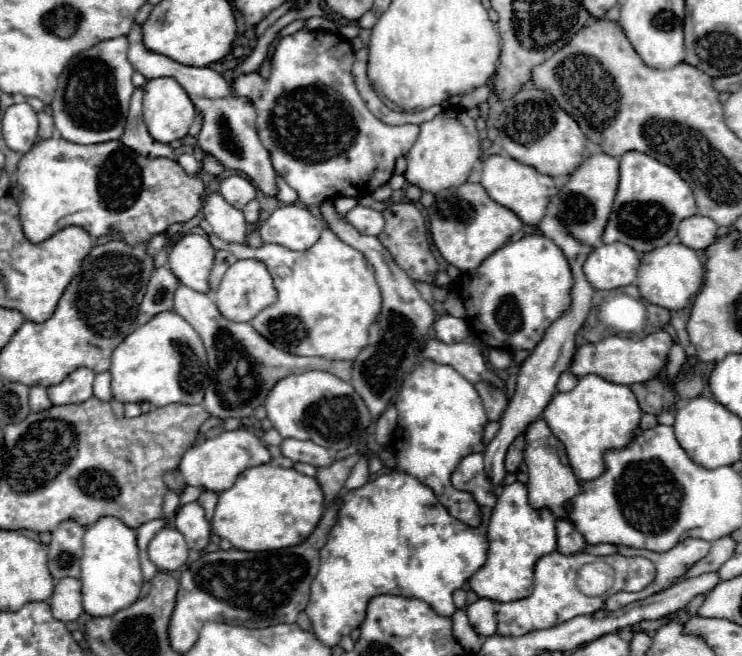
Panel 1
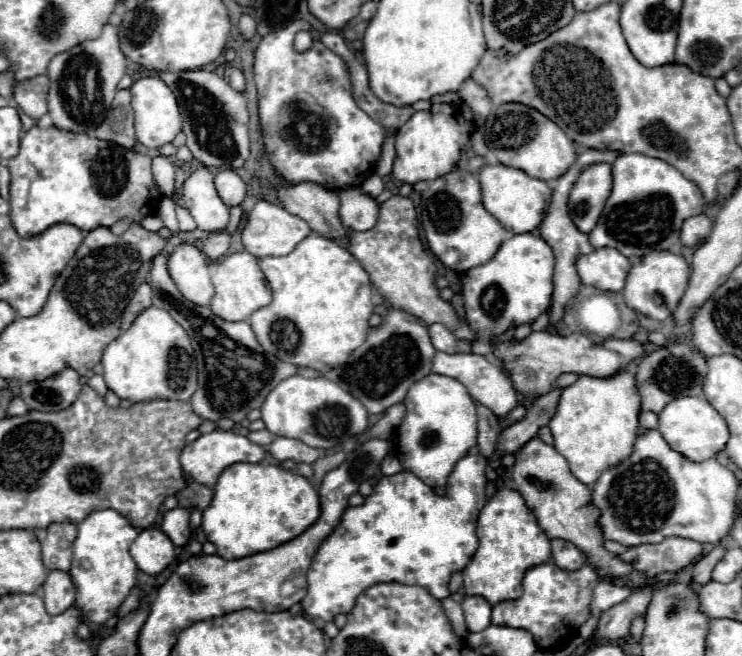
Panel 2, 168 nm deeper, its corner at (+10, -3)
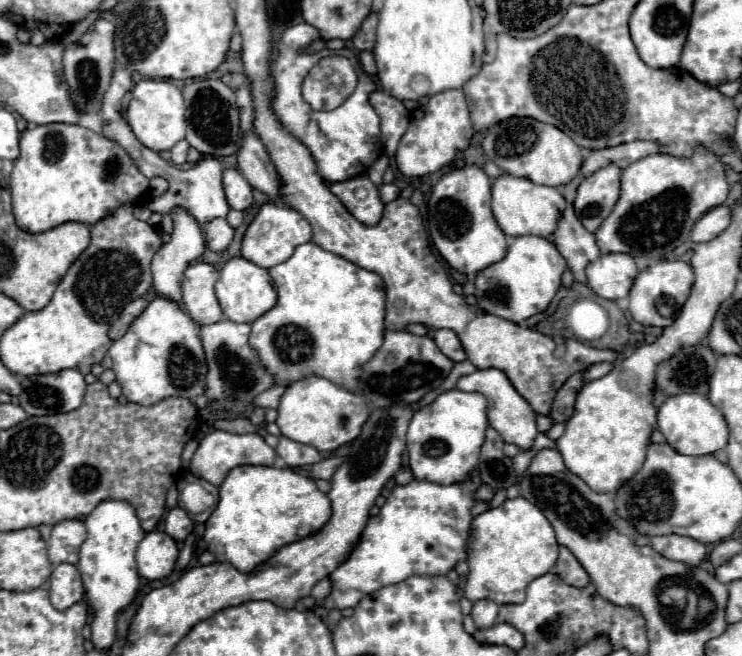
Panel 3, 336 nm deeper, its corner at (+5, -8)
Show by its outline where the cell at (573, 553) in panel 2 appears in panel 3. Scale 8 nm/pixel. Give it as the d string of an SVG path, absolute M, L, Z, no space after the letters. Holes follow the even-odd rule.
M565 546L559 548L559 558L557 558L553 572L559 574L559 578L563 578L563 582L567 582L569 586L587 586L589 584L589 574L583 570L579 560Z

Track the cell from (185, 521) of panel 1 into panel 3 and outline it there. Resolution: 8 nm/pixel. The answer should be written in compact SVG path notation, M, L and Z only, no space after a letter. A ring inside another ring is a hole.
M175 506L175 508L171 508L171 510L167 512L165 532L167 532L171 538L175 538L177 542L179 542L179 540L185 540L191 530L193 530L193 522L191 522L189 514L187 514L183 508Z

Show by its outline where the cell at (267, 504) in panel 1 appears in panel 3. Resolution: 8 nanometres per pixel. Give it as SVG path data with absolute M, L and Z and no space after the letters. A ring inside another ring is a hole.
M237 466L237 468L233 468L229 474L227 474L227 478L225 478L225 482L221 484L221 488L219 488L219 502L217 502L217 506L215 506L215 510L213 510L213 514L209 516L209 520L205 522L205 534L203 534L203 540L207 542L207 550L219 560L219 562L229 562L229 564L233 564L239 572L251 572L255 566L259 566L259 564L263 564L263 562L267 562L267 558L271 558L279 548L283 548L285 544L291 544L291 542L297 542L297 540L303 540L303 538L307 538L307 536L311 536L311 534L317 534L323 526L325 526L325 522L331 518L331 502L329 502L329 498L315 486L315 480L311 480L311 478L307 478L307 476L303 476L303 474L299 474L299 472L295 472L295 470L291 470L291 468L269 468L269 466Z

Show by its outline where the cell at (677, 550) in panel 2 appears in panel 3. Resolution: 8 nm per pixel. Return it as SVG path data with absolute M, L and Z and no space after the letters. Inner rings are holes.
M669 534L669 536L653 536L651 546L661 556L665 556L669 560L685 562L687 566L697 566L705 558L705 554L707 554L705 544L701 544L701 542L693 540L693 538L675 536L675 534Z

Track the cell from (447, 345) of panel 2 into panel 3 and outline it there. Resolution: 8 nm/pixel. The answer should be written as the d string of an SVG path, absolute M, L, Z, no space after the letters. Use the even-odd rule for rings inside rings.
M435 330L435 344L439 346L439 350L449 356L453 362L461 362L467 358L457 334L453 330Z

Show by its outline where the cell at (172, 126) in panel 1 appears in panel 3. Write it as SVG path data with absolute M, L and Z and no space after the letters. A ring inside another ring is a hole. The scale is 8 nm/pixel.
M139 80L131 94L133 98L127 106L125 118L141 144L145 144L155 152L161 152L161 150L171 150L177 142L185 138L187 106L183 102L181 90L175 84L171 84L169 80Z

